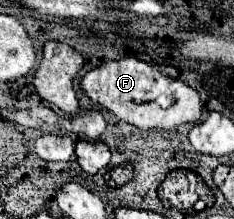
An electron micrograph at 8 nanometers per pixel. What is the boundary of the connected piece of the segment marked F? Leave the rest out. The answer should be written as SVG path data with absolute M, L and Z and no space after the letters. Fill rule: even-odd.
M126 57L120 61L106 61L100 67L88 71L80 79L80 87L94 103L100 103L110 113L114 113L118 119L152 131L152 129L172 129L184 123L196 123L202 117L202 105L198 93L188 87L180 79L172 79L166 73L146 65L144 61L138 61L134 57ZM160 93L168 93L170 101L168 107L162 107L156 99Z

